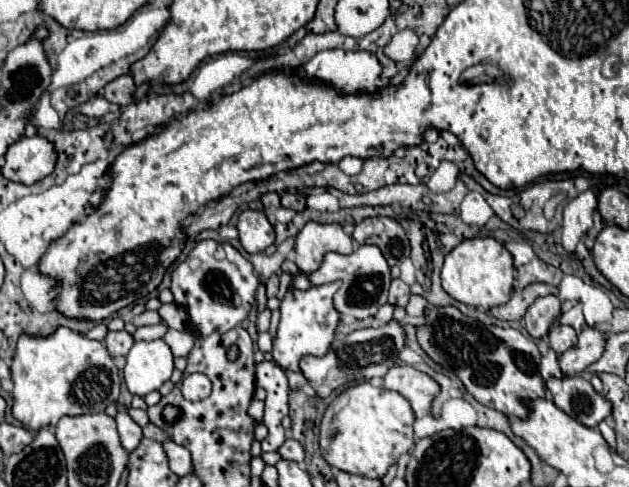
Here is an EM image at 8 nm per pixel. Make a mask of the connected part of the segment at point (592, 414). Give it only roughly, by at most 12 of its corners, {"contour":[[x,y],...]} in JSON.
{"contour":[[552,376],[554,404],[584,426],[610,416],[610,402],[584,378]]}

